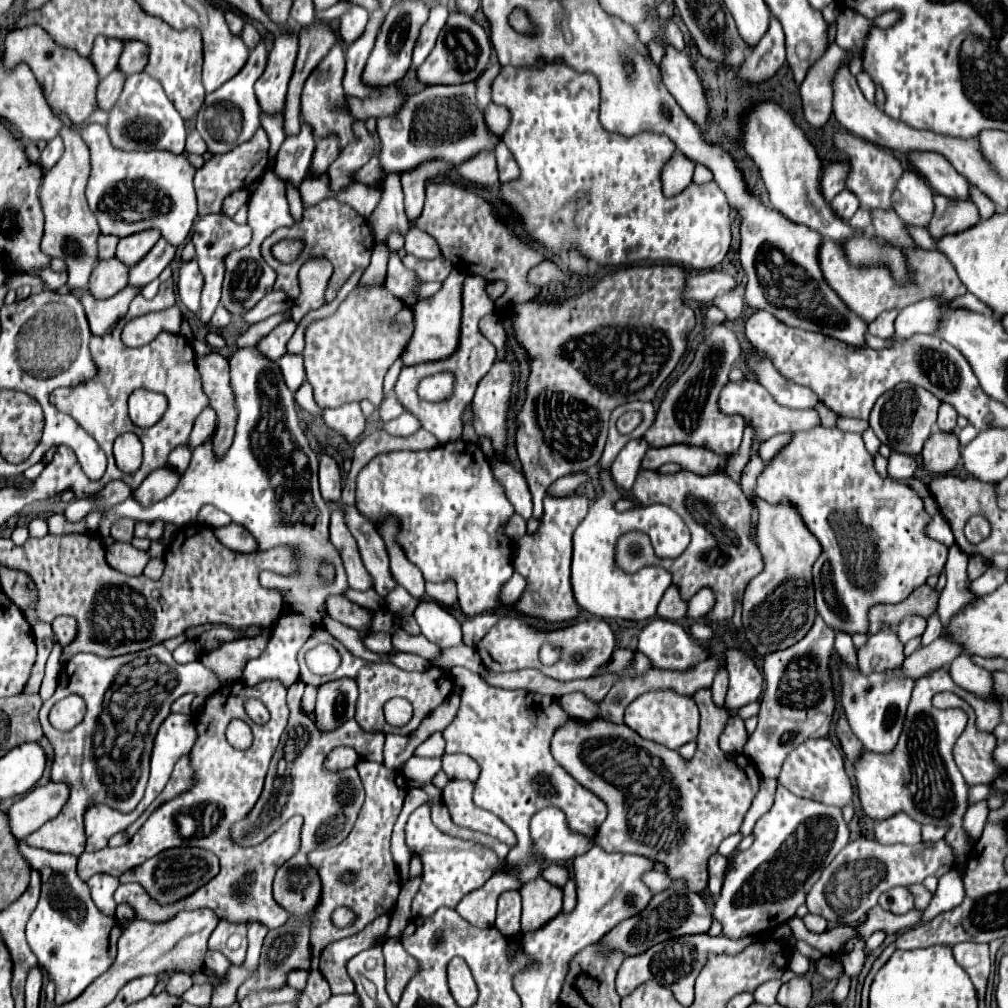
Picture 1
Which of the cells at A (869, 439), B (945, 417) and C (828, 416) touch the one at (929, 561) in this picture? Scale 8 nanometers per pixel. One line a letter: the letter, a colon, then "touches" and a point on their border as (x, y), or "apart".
A: touches (865, 446)
B: apart
C: touches (828, 427)

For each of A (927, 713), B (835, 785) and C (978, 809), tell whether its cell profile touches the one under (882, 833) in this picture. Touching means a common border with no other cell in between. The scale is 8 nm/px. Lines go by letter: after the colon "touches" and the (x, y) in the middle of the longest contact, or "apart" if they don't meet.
A: touches (905, 814)
B: apart
C: apart

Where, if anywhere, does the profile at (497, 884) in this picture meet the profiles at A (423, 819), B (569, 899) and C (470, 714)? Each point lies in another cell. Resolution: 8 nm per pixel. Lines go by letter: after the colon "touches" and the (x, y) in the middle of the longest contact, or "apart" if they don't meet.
A: touches (469, 892)
B: apart
C: touches (514, 878)

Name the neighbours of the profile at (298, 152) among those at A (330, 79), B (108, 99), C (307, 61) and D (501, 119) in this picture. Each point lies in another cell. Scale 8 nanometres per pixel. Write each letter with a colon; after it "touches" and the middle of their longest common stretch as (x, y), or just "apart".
A: touches (311, 126)
B: apart
C: touches (298, 129)
D: apart

